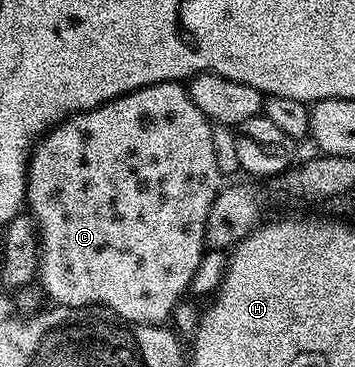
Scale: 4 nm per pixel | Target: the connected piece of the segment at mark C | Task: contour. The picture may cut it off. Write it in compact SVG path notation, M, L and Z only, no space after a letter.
M156 82L152 86L144 86L129 94L115 98L113 102L104 102L92 110L84 110L73 114L53 126L43 138L28 160L28 192L26 206L36 220L36 229L40 231L40 269L38 282L58 306L75 306L77 308L100 308L105 306L113 310L117 319L125 322L137 322L143 326L159 326L167 323L180 293L191 284L200 270L200 261L206 251L206 216L210 216L210 208L214 204L216 194L222 189L222 175L218 168L218 160L214 160L213 123L194 104L188 94L187 85L180 82Z

